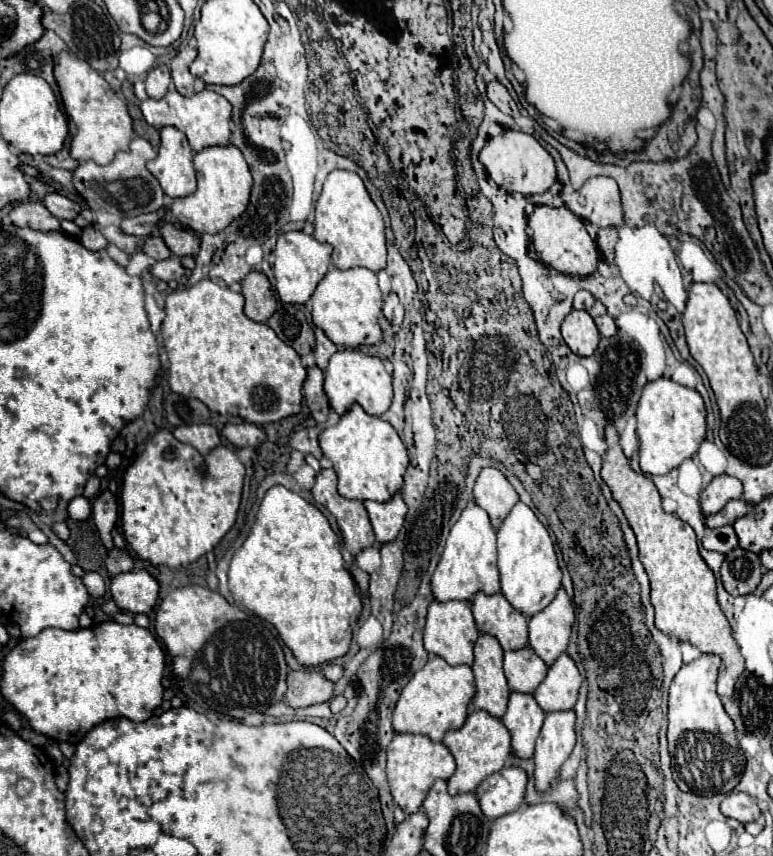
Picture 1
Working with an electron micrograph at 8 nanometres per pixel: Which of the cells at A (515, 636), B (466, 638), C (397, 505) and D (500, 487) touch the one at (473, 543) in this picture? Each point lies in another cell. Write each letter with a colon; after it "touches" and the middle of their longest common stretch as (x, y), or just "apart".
A: touches (484, 592)
B: touches (452, 599)
C: apart
D: touches (486, 513)

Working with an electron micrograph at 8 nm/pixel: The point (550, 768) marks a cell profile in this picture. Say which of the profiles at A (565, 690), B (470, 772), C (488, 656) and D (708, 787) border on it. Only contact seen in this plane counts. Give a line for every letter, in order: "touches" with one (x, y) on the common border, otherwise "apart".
A: touches (559, 709)
B: apart
C: apart
D: apart

